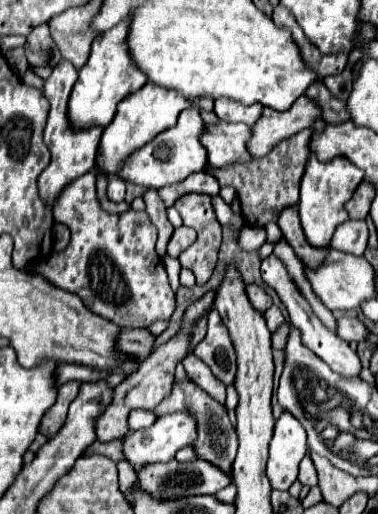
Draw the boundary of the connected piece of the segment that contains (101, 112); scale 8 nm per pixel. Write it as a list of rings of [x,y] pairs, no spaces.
[[[119,24],[113,30],[93,40],[89,60],[79,70],[79,78],[69,96],[69,124],[73,130],[85,130],[91,126],[107,126],[115,116],[117,104],[123,98],[127,98],[127,94],[133,94],[145,86],[147,76],[129,58],[127,48],[123,46],[125,36],[127,36],[127,26]]]

